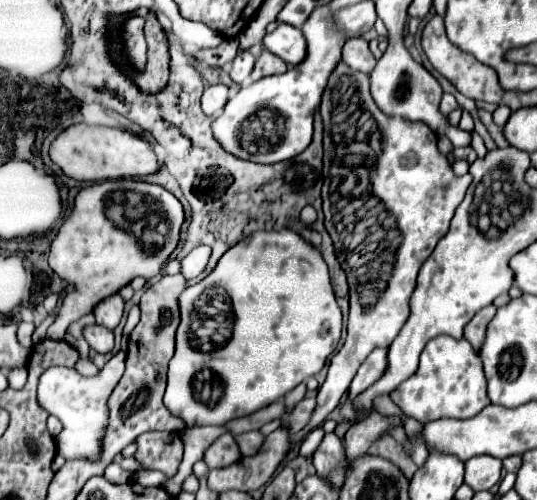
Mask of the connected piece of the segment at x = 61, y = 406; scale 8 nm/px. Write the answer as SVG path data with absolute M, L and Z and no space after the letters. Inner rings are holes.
M119 351L95 377L83 377L81 373L69 367L49 367L39 377L39 405L43 405L47 413L55 415L63 423L63 431L55 437L55 443L57 455L61 455L65 461L99 461L99 455L103 451L103 433L107 431L107 399L111 397L111 391L119 383L123 371L125 353Z

